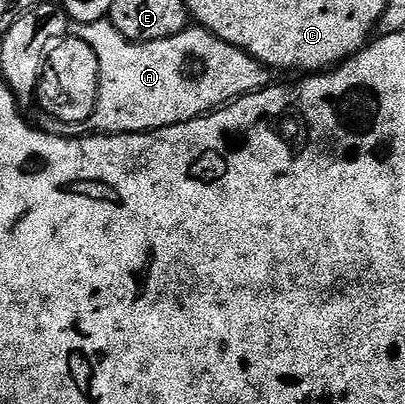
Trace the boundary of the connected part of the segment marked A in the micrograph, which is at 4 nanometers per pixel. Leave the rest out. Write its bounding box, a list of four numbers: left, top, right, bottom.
[76,21,272,135]

